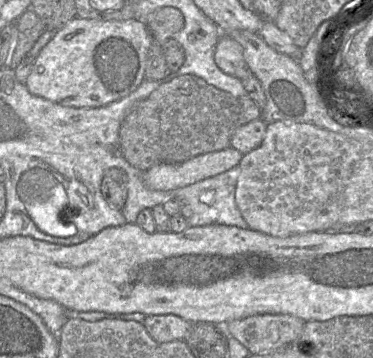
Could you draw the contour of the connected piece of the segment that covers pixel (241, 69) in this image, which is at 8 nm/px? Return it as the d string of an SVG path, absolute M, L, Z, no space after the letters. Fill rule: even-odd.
M222 35L218 41L214 60L225 74L238 79L253 75L244 59L242 46L226 35Z

